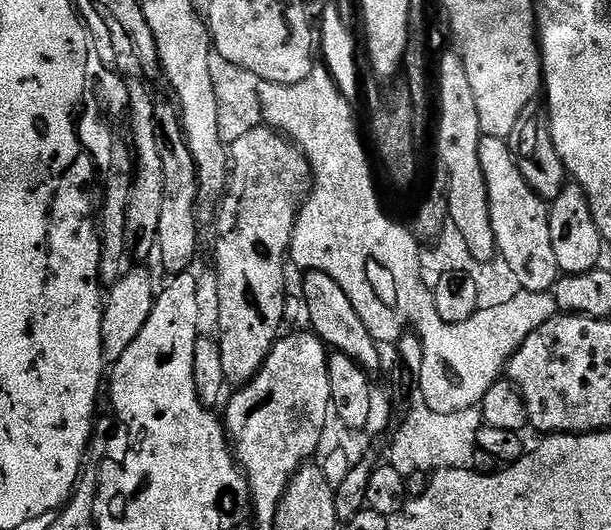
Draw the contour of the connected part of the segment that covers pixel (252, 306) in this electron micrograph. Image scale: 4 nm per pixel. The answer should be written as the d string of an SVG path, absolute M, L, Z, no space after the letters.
M261 125L230 143L227 192L218 209L218 213L223 216L223 240L215 240L213 246L219 298L217 339L224 378L230 387L241 388L259 373L284 329L291 237L295 231L295 218L299 215L301 203L308 197L311 181L311 166L303 151L290 138L284 138L278 130Z

